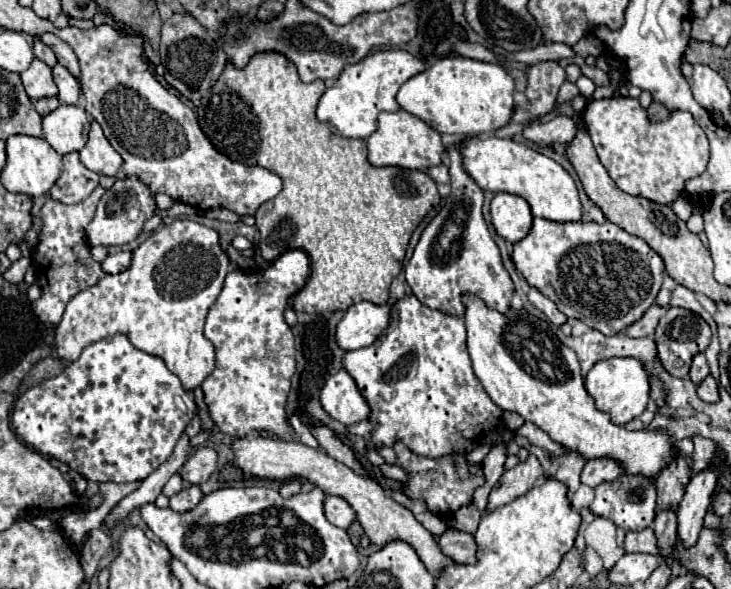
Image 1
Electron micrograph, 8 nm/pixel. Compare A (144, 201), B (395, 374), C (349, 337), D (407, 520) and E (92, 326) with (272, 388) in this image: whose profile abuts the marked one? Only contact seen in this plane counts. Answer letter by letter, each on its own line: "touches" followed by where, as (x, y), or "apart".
A: apart
B: apart
C: apart
D: touches (284, 441)
E: touches (204, 325)

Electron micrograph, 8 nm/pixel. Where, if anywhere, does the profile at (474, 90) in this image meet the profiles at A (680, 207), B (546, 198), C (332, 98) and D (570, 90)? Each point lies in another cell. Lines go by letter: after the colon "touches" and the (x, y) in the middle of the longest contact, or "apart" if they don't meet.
A: apart
B: touches (478, 135)
C: touches (405, 81)
D: apart

